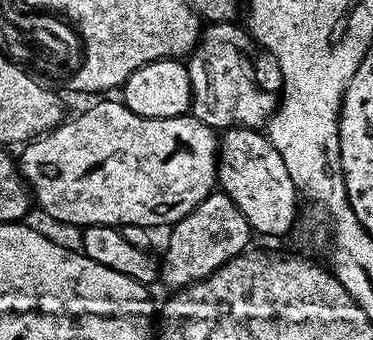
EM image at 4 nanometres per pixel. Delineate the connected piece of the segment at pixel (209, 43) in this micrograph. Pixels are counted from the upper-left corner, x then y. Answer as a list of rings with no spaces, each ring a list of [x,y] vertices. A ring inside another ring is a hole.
[[[212,22],[203,29],[198,45],[188,55],[186,67],[192,82],[190,114],[196,120],[217,132],[230,127],[262,128],[269,123],[276,109],[276,98],[258,87],[254,79],[254,62],[250,59],[250,49],[256,43],[250,37],[245,25],[233,22]]]

